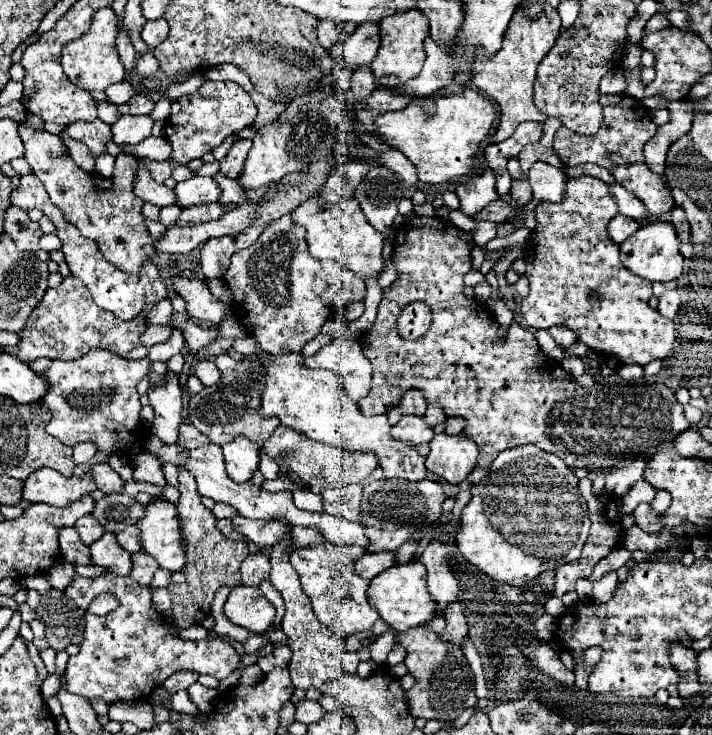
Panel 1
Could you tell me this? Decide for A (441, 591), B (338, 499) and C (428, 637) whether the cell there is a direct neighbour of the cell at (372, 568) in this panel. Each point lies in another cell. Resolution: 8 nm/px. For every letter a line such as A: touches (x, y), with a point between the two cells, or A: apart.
A: apart
B: apart
C: apart

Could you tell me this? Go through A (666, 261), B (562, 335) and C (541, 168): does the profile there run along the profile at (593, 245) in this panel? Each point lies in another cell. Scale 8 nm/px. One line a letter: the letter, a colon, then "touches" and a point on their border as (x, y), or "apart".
A: touches (629, 269)
B: touches (567, 326)
C: touches (548, 201)

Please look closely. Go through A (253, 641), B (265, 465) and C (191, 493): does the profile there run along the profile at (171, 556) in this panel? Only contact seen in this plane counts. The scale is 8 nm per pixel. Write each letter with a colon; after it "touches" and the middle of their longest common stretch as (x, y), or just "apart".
A: apart
B: apart
C: touches (182, 540)

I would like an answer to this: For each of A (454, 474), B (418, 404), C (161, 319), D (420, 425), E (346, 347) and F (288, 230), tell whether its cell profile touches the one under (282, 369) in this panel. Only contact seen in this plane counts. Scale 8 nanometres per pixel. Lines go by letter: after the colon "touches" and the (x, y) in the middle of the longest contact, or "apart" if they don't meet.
A: touches (425, 465)
B: touches (388, 421)
C: apart
D: touches (400, 441)
E: touches (346, 393)
F: touches (282, 353)

